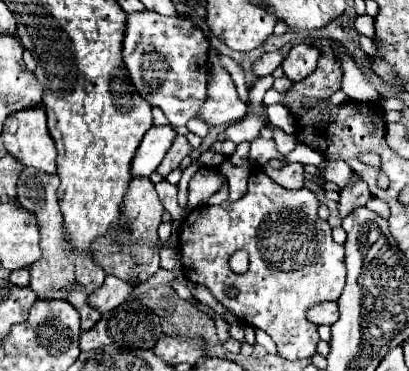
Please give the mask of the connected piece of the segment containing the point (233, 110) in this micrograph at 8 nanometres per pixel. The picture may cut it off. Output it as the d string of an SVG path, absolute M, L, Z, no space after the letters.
M215 47L209 49L209 63L213 77L209 79L207 101L199 111L199 117L211 125L225 125L241 121L247 115L247 105L239 99L229 71L221 65Z

